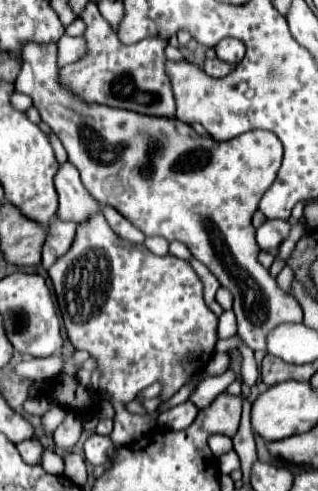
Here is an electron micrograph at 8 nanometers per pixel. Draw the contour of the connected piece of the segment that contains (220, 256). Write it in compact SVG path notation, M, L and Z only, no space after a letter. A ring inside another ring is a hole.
M26 41L20 49L20 61L22 69L16 77L16 91L28 93L34 99L34 107L40 111L42 121L48 123L62 141L68 161L80 171L82 185L88 193L102 205L114 207L144 235L184 243L192 257L202 261L216 275L220 285L232 293L238 335L252 351L266 350L264 337L276 325L302 321L300 303L284 293L268 269L258 263L260 247L252 227L252 215L258 209L258 201L276 179L282 163L282 145L272 131L248 131L234 137L234 143L218 143L212 137L198 135L188 123L182 123L176 117L152 117L86 103L58 81L60 67L56 43L36 45L34 41Z

